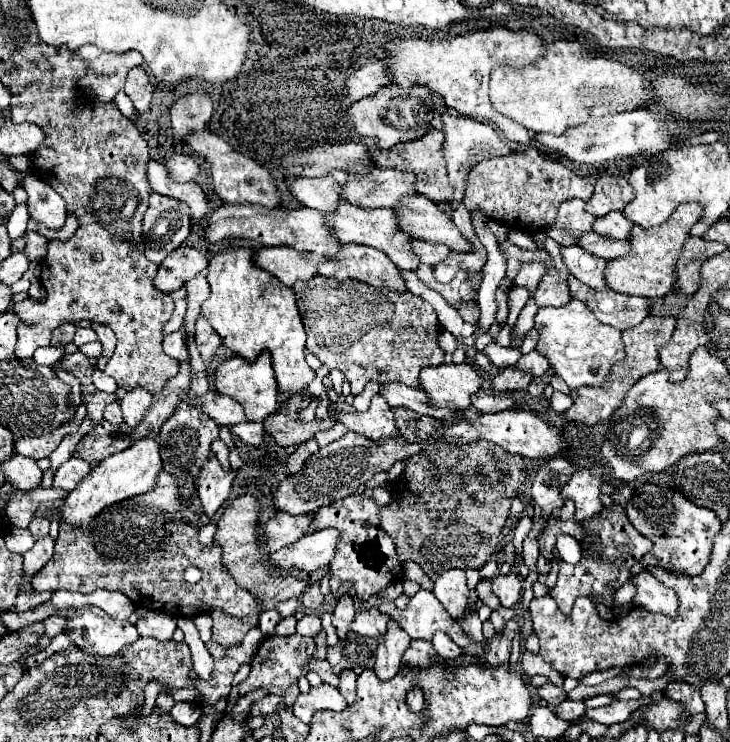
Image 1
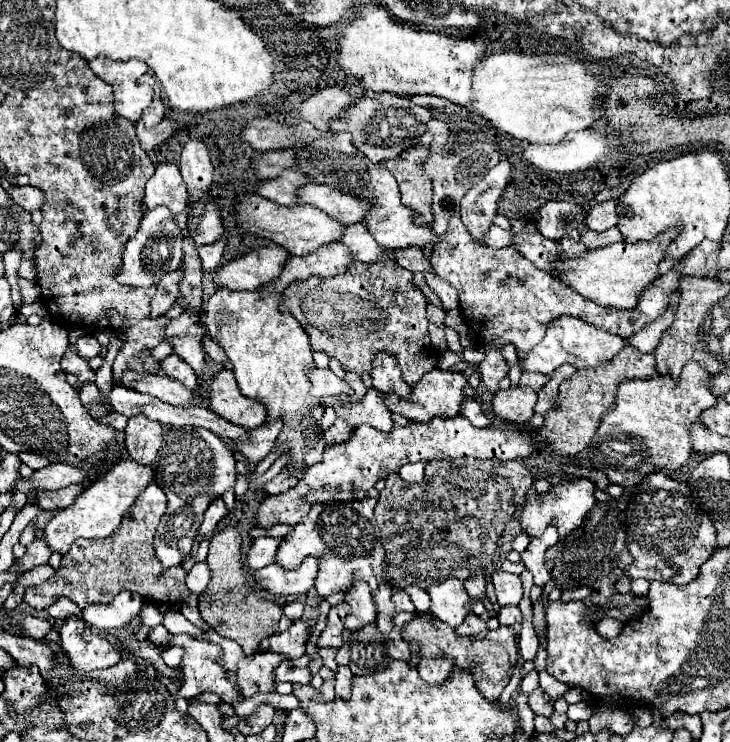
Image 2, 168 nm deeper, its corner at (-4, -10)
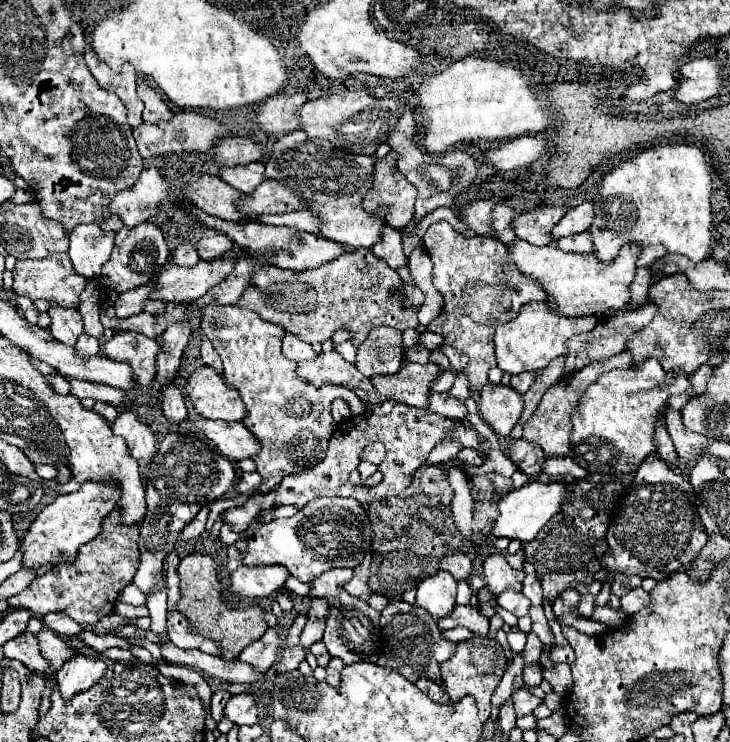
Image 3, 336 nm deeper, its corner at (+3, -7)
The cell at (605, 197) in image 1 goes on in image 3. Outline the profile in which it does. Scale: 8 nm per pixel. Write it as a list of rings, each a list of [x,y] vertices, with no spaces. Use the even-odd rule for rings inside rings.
[[[585,202],[573,210],[569,210],[559,224],[553,228],[553,236],[555,238],[563,238],[563,236],[571,236],[571,234],[579,234],[585,232],[595,220],[595,210],[593,210],[593,202]]]

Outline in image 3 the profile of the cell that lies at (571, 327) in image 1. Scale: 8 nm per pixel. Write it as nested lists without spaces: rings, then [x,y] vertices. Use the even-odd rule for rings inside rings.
[[[533,302],[521,308],[519,316],[507,324],[501,324],[495,332],[495,356],[497,366],[509,374],[521,372],[537,372],[545,368],[553,358],[567,354],[567,342],[573,336],[591,332],[601,320],[597,316],[579,316],[567,318],[555,314],[547,304]]]

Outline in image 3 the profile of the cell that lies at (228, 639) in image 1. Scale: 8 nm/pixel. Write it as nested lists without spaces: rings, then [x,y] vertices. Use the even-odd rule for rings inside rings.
[[[189,554],[181,560],[177,572],[181,578],[181,602],[179,602],[179,612],[189,618],[193,628],[201,632],[203,636],[221,642],[223,646],[223,658],[233,660],[239,656],[239,652],[249,646],[253,640],[259,640],[265,630],[267,622],[263,618],[263,610],[259,606],[229,606],[223,600],[221,594],[221,582],[219,582],[219,564],[215,562],[213,554]]]

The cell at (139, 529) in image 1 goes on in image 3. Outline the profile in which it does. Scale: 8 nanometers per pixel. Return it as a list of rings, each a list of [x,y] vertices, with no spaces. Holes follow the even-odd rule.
[[[115,508],[101,526],[93,542],[79,548],[75,562],[53,566],[47,574],[37,576],[29,588],[9,598],[11,608],[25,608],[31,614],[45,616],[47,612],[67,612],[79,624],[95,624],[115,608],[115,598],[121,588],[133,582],[139,564],[139,538],[141,524],[121,524],[121,508]]]

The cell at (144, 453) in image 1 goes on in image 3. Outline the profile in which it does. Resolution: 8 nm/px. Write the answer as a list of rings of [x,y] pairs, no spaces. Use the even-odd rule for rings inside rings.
[[[115,480],[85,482],[77,492],[57,496],[51,504],[47,504],[37,514],[35,522],[31,524],[25,538],[21,540],[23,566],[35,570],[43,564],[73,562],[77,558],[79,546],[93,540],[101,532],[101,524],[105,516],[117,506],[119,496],[121,496],[121,490]]]

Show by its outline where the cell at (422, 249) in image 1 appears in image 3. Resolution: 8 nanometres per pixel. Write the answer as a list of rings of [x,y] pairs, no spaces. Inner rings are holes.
[[[385,226],[383,228],[383,238],[381,242],[377,242],[373,248],[371,248],[379,258],[387,260],[387,264],[391,268],[403,268],[407,266],[407,256],[403,254],[403,244],[401,244],[401,232],[391,228],[391,226]]]

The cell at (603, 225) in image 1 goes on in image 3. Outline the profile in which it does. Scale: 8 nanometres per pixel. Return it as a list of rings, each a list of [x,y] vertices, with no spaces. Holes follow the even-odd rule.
[[[589,230],[573,236],[565,236],[557,240],[557,246],[561,246],[565,252],[591,252],[593,250],[593,236]]]

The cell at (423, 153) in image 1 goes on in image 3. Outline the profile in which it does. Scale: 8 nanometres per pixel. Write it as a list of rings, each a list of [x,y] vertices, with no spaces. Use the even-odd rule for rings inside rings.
[[[389,152],[375,162],[375,184],[365,198],[365,210],[377,210],[379,206],[387,206],[387,224],[393,228],[405,228],[415,214],[415,198],[417,188],[405,180],[405,176],[397,170],[395,152]]]

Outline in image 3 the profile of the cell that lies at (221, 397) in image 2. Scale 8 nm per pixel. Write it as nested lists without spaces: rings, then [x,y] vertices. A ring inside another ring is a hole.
[[[209,366],[193,372],[187,382],[187,394],[193,408],[203,418],[239,422],[247,416],[245,404],[235,388],[231,388],[225,378]]]

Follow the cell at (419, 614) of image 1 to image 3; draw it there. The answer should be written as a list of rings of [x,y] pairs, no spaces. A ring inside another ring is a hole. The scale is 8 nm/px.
[[[475,634],[473,638],[459,642],[457,652],[441,664],[441,678],[445,684],[445,692],[449,694],[451,700],[459,700],[465,694],[475,698],[479,716],[485,722],[491,714],[491,696],[505,674],[505,668],[507,668],[507,658],[501,644],[495,638]]]

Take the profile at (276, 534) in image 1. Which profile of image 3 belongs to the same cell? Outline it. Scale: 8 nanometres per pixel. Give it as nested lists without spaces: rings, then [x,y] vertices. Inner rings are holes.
[[[245,538],[239,540],[237,544],[231,544],[231,546],[229,546],[229,550],[227,550],[227,556],[229,556],[229,560],[227,560],[227,568],[229,568],[231,572],[237,570],[237,568],[243,564],[245,550],[247,550],[247,540],[245,540]]]

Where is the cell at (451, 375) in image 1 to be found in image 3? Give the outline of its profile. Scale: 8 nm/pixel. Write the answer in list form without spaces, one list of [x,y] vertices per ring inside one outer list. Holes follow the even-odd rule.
[[[407,364],[393,376],[373,376],[373,392],[357,392],[363,402],[379,404],[383,400],[395,400],[413,408],[427,408],[431,384],[441,374],[435,364]]]

